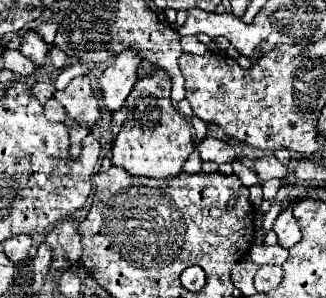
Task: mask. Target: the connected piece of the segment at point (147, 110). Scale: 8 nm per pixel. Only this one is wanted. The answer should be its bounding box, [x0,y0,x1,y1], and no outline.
[112,68,194,178]

